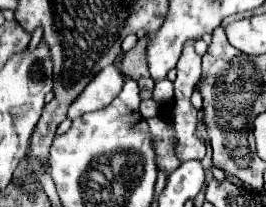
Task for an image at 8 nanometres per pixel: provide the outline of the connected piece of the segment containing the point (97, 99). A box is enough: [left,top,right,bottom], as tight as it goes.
[67,65,125,119]

